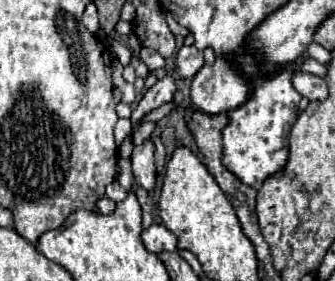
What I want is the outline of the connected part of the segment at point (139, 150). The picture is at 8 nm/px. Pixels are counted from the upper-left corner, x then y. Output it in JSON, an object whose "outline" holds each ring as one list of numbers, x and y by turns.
{"outline":[[150,138,144,140,144,144,134,146,132,170,134,170,134,178,136,178,138,186,142,186,146,190,154,188,154,184,156,184,156,178,154,178,154,142]]}

